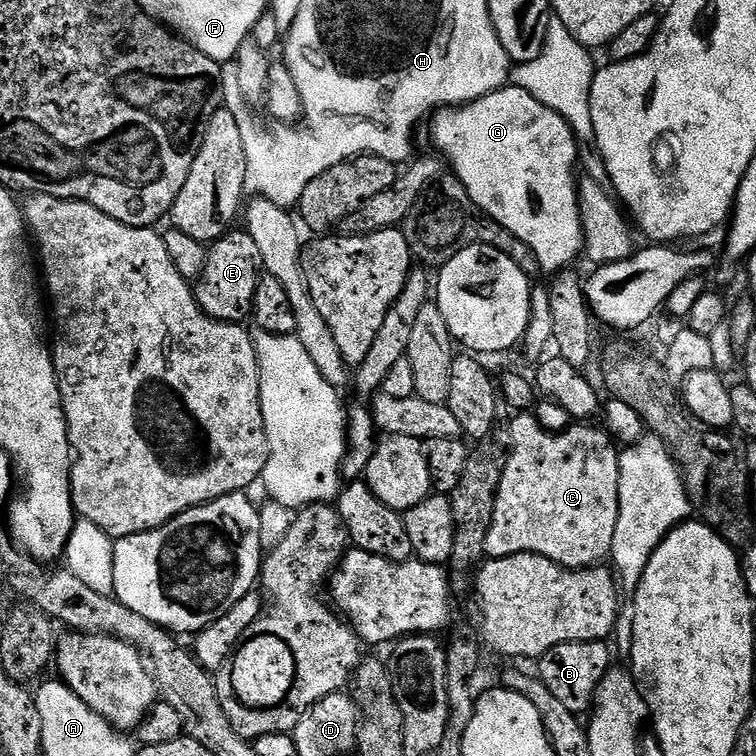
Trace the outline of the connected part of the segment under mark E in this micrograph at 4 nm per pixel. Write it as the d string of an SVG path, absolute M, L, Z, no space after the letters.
M229 230L218 240L211 241L206 258L206 270L195 281L194 291L198 306L212 320L227 324L244 324L251 317L254 290L262 275L258 246L247 230Z

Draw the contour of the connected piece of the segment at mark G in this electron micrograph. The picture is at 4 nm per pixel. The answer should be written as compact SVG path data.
M505 86L469 104L441 108L431 120L432 144L437 148L433 149L443 157L462 186L466 186L474 203L490 214L494 222L506 226L514 238L522 238L522 242L534 250L534 258L538 258L545 273L555 274L575 265L572 263L584 247L576 193L578 145L562 114L554 114L550 106L542 106L542 102L538 102L534 94L526 94L526 90Z

